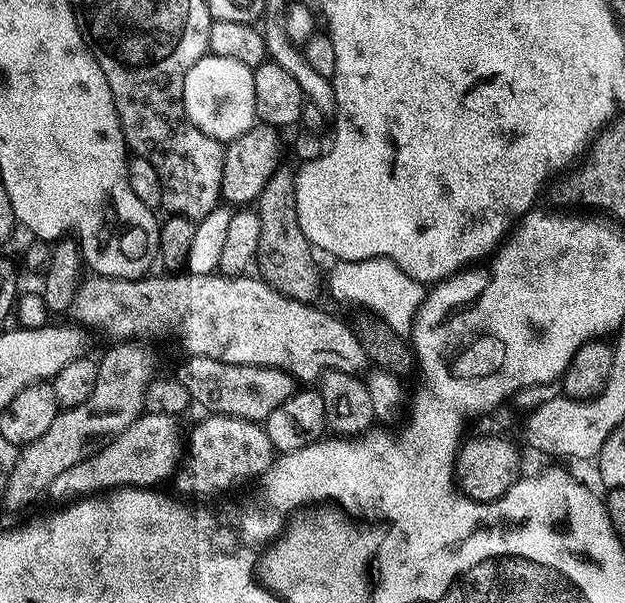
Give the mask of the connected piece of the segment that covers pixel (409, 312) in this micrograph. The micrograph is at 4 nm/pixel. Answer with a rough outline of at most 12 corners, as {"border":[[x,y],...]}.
{"border":[[386,257],[338,261],[330,293],[396,334],[428,292]]}

